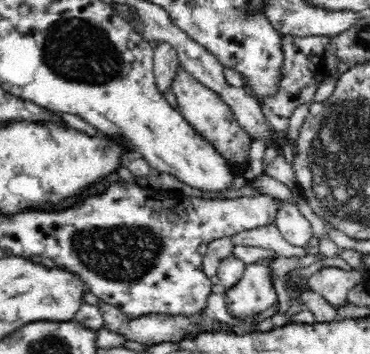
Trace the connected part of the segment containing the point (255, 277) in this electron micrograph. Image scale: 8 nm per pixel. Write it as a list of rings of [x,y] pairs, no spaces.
[[[270,264],[265,265],[248,265],[244,270],[243,276],[232,287],[219,288],[223,296],[225,308],[230,317],[238,320],[247,318],[255,319],[258,313],[272,307],[276,303],[276,297],[281,296],[275,288],[272,288],[270,282]]]

